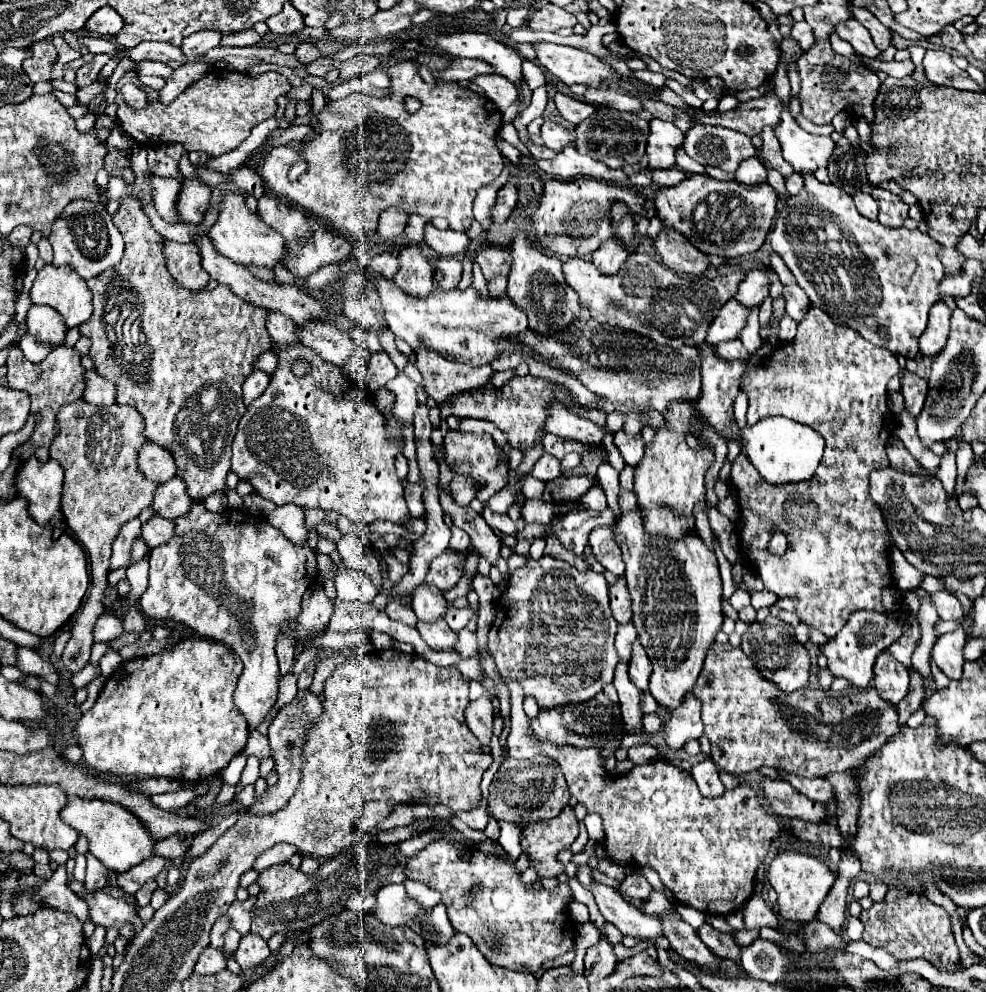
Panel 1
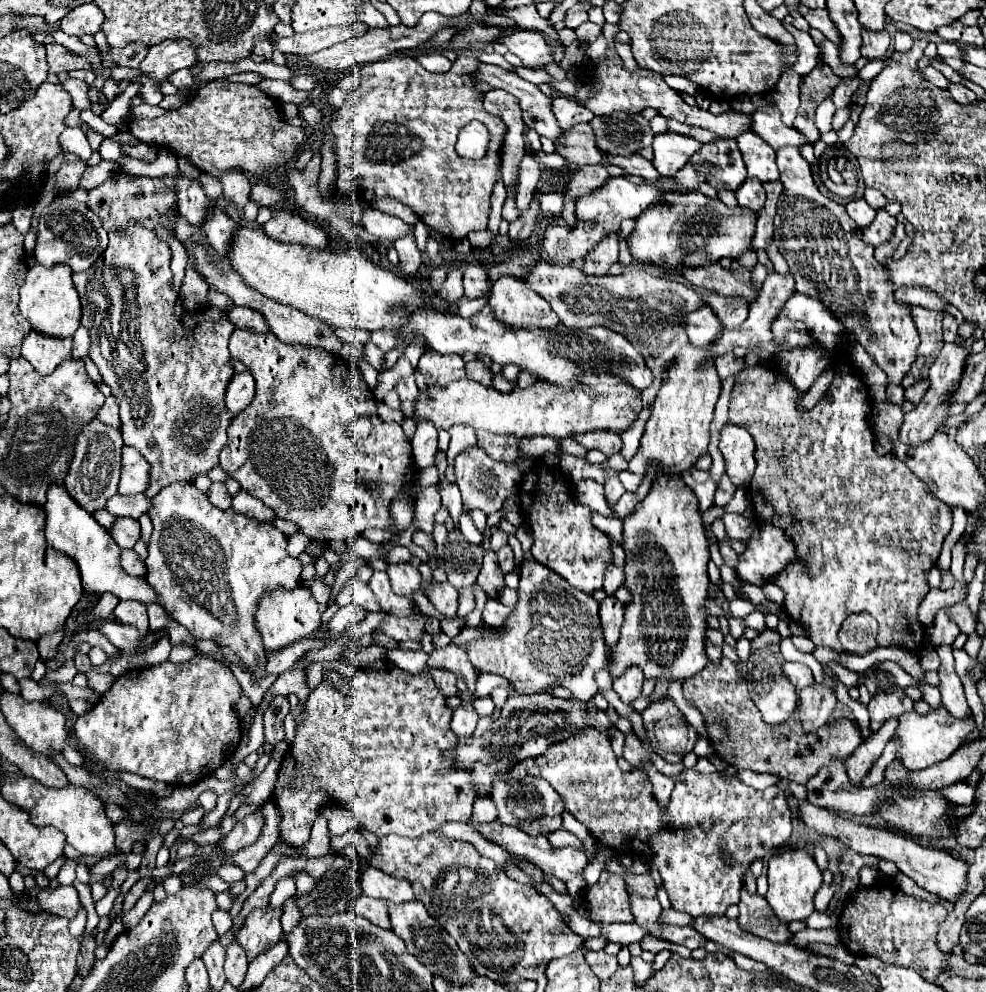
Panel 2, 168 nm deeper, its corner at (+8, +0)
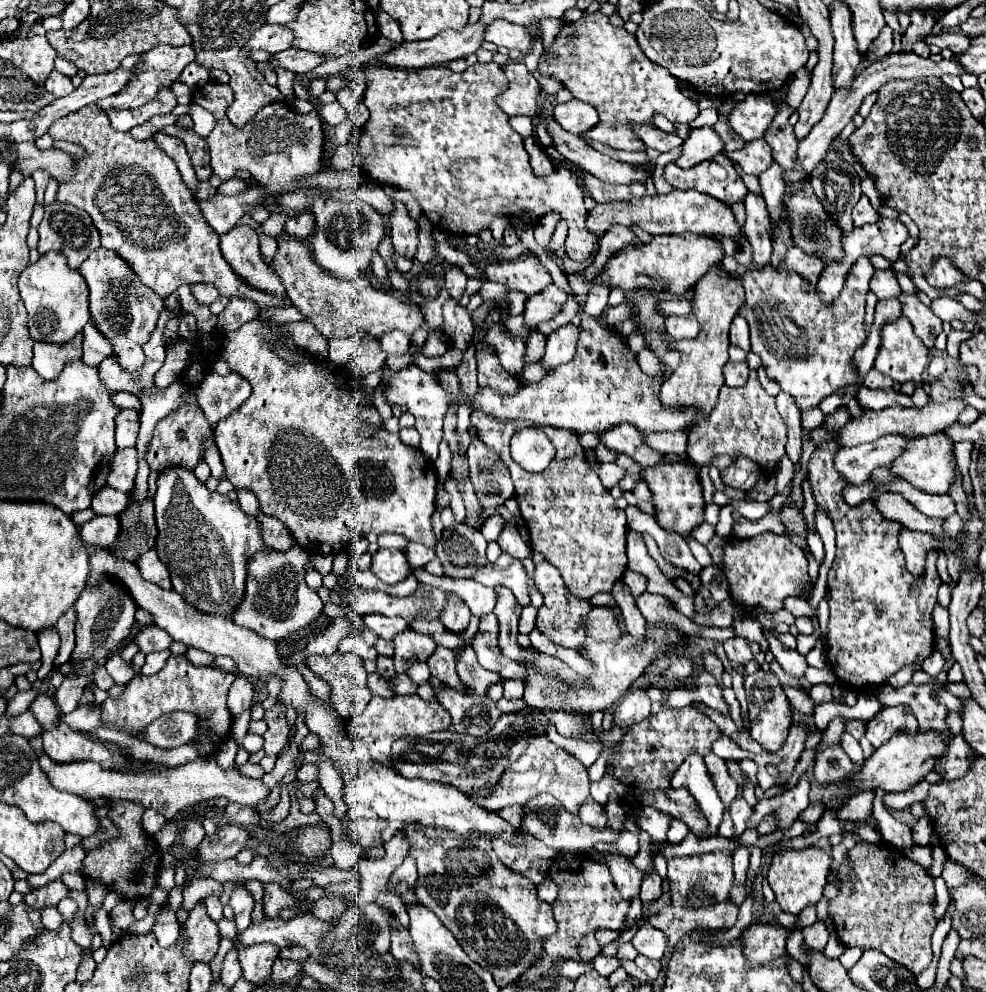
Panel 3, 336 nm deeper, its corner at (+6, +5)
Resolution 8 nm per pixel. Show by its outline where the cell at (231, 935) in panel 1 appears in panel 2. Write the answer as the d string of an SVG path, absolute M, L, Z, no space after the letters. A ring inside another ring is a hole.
M216 909L216 911L212 913L212 921L214 921L214 927L216 927L218 935L224 935L224 933L232 927L230 915L228 915L226 911L220 911L220 909Z

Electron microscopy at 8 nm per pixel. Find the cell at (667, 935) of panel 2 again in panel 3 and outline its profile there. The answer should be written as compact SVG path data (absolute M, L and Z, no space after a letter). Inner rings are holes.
M646 924L646 926L638 928L636 936L632 938L632 944L634 944L634 948L636 948L640 954L660 960L662 954L664 954L664 950L666 950L668 938L666 938L664 932L660 932L658 928L652 928L650 924Z

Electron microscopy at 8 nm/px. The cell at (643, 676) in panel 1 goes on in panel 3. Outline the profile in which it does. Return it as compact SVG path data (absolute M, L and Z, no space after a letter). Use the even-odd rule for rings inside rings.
M632 688L624 694L622 702L616 704L614 724L632 726L644 720L648 714L650 714L650 698L646 694L646 688Z

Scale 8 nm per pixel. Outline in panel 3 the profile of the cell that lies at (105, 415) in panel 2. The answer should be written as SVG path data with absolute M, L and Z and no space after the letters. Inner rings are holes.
M120 408L116 416L116 446L118 448L130 448L136 444L138 436L138 416L130 408Z

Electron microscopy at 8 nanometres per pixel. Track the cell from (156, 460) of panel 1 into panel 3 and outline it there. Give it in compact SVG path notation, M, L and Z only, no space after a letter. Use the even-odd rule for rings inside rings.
M136 448L116 450L106 486L122 490L122 492L130 492L134 488L136 470L138 470L138 452L136 452Z

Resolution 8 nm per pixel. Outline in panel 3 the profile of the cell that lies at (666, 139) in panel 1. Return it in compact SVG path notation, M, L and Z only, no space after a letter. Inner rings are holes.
M704 126L704 128L692 128L688 138L682 144L682 156L674 162L680 168L692 168L704 160L714 158L718 152L722 152L722 140L718 134Z

